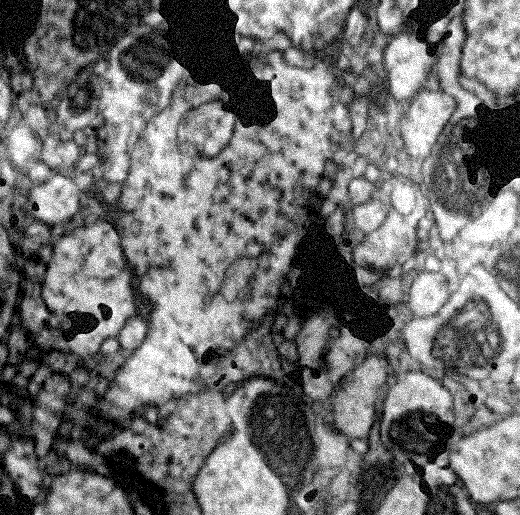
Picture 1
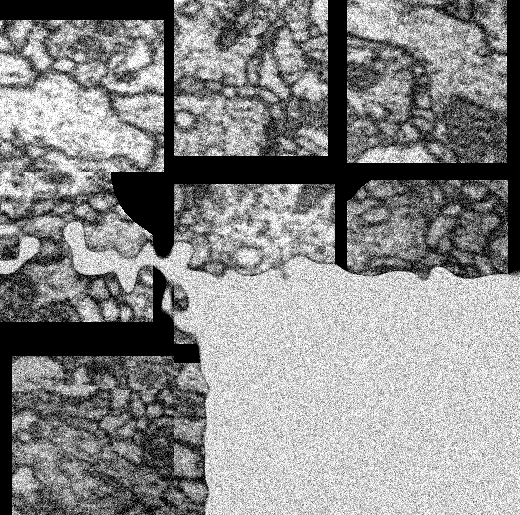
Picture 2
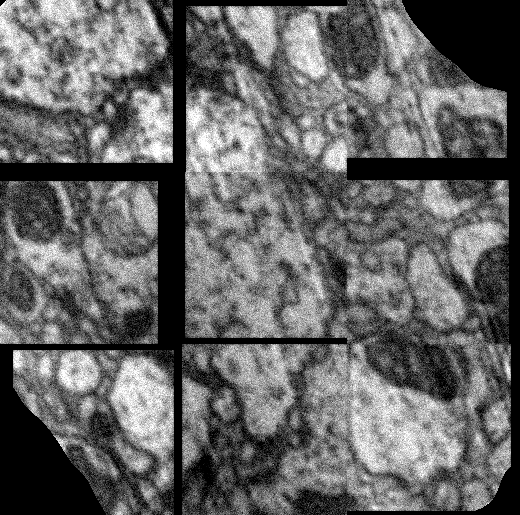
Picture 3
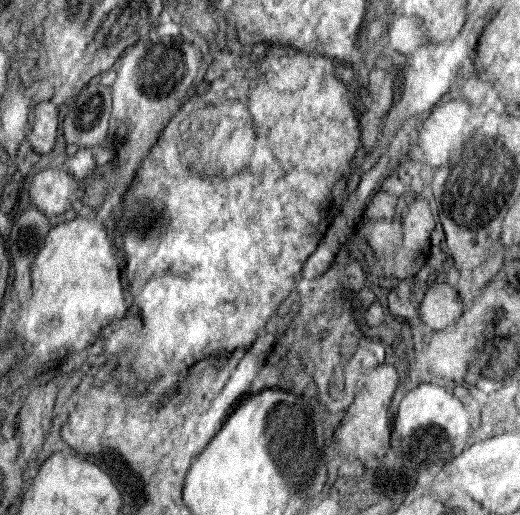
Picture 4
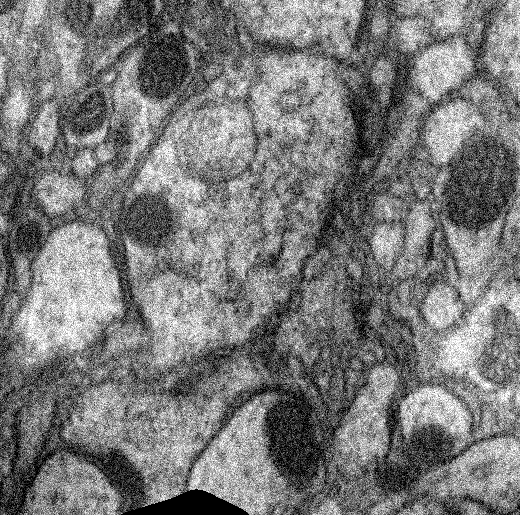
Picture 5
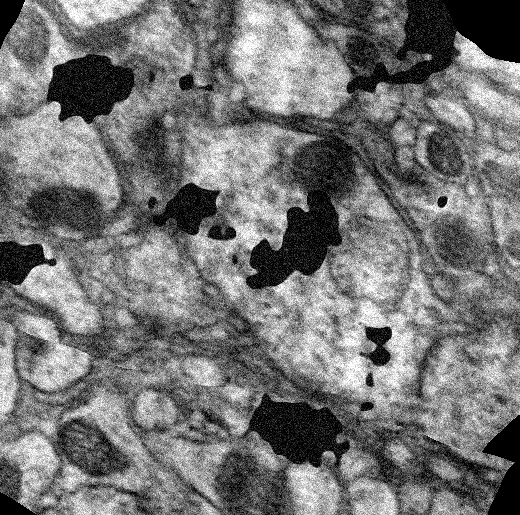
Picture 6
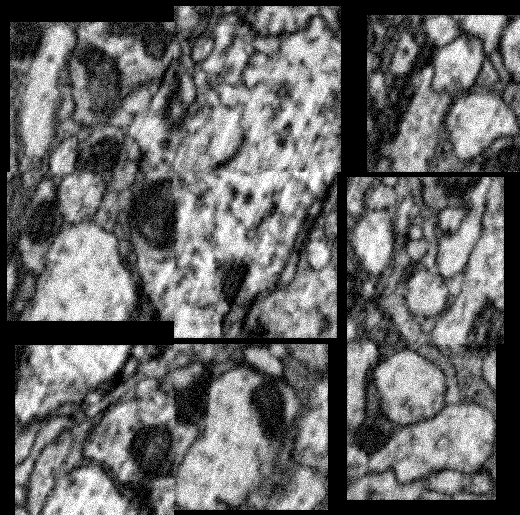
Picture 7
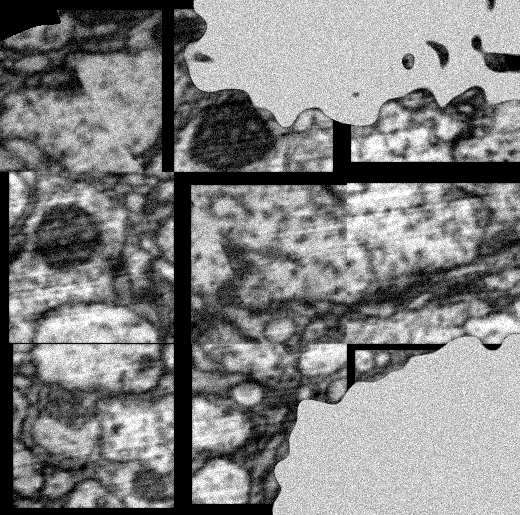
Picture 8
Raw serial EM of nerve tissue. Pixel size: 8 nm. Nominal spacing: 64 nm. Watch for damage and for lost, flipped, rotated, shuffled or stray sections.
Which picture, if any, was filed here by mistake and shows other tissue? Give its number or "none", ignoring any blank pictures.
2

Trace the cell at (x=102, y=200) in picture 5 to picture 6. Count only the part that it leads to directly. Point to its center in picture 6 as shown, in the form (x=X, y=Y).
(x=378, y=148)

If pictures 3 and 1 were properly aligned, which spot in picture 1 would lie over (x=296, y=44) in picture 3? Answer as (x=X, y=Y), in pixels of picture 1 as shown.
(x=426, y=113)

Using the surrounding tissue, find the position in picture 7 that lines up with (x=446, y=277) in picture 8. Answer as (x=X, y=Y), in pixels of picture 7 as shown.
(x=382, y=88)

